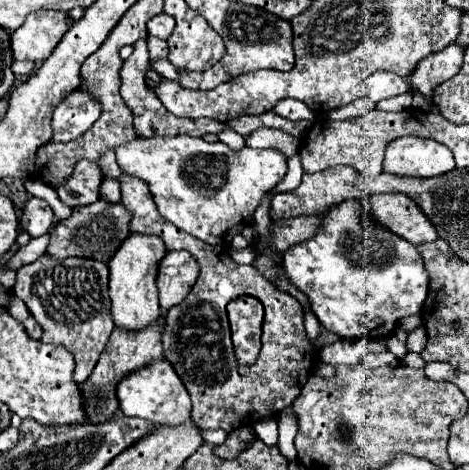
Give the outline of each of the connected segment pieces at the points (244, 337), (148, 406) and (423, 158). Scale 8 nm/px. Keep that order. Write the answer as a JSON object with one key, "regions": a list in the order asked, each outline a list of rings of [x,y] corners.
{"regions":[[[[235,298],[227,306],[227,316],[237,360],[243,364],[253,364],[261,350],[263,304],[255,298]]],[[[167,360],[153,362],[151,366],[123,378],[123,382],[119,382],[117,386],[117,398],[125,416],[145,418],[145,420],[151,420],[153,424],[179,426],[191,418],[191,398]]],[[[415,136],[391,140],[383,158],[383,172],[397,176],[433,178],[447,174],[453,168],[453,152],[445,144]]]]}

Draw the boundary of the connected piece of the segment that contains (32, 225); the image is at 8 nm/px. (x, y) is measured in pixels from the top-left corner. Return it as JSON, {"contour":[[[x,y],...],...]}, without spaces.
{"contour":[[[29,198],[25,202],[23,216],[21,216],[21,230],[25,230],[31,238],[35,238],[35,232],[37,234],[49,232],[53,224],[55,224],[55,214],[45,200]]]}

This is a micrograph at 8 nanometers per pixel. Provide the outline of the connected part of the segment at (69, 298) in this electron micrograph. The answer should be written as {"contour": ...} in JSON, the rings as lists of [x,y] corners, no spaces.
{"contour":[[[45,254],[17,270],[13,292],[25,302],[31,316],[43,328],[41,342],[57,342],[75,354],[73,380],[77,384],[89,378],[115,328],[109,316],[107,276],[109,268],[103,262],[89,258],[67,258],[59,262]]]}

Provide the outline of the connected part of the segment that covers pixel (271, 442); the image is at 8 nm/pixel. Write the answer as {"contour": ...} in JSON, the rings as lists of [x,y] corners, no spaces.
{"contour":[[[264,418],[253,426],[257,438],[268,446],[275,446],[278,443],[278,424],[275,419]]]}

